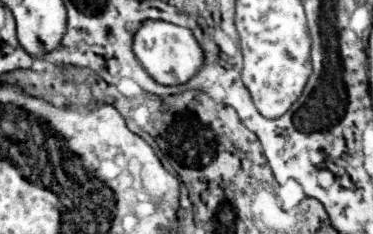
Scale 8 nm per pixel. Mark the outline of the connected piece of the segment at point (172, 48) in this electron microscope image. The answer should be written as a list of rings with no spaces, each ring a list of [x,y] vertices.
[[[144,21],[134,37],[134,53],[148,75],[160,85],[188,83],[206,63],[204,51],[194,39],[192,31],[166,21]]]

